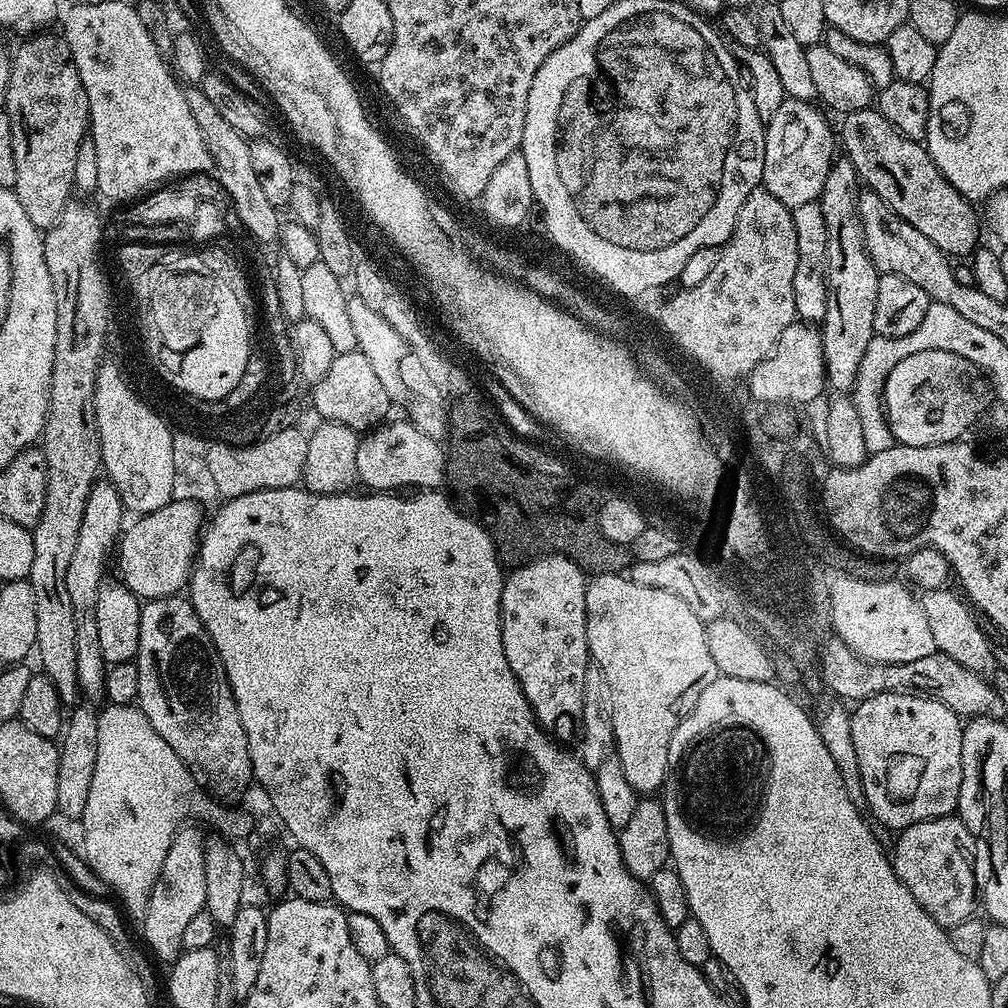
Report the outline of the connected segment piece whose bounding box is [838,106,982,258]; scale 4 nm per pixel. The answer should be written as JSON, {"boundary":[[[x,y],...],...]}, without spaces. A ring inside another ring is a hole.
{"boundary":[[[869,106],[862,110],[854,110],[843,117],[844,120],[838,124],[838,140],[844,143],[843,155],[851,162],[857,177],[866,183],[867,191],[878,194],[878,198],[892,212],[897,212],[914,230],[926,234],[938,250],[942,250],[949,258],[968,258],[976,251],[981,243],[982,220],[974,209],[973,201],[967,200],[934,166],[934,158],[930,158],[927,147],[919,140],[906,138],[890,123],[875,107]]]}

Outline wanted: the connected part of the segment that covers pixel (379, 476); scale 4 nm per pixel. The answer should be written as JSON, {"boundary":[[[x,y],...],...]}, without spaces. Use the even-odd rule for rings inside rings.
{"boundary":[[[399,418],[393,424],[381,423],[371,429],[367,434],[360,436],[358,458],[356,459],[356,474],[359,483],[365,484],[368,490],[400,490],[396,488],[412,488],[408,490],[436,490],[445,483],[444,466],[446,452],[441,441],[422,434],[415,426],[408,423],[407,419]]]}

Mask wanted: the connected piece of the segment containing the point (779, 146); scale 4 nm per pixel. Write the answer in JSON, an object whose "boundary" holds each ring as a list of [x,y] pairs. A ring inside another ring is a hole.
{"boundary":[[[787,98],[766,122],[762,187],[770,190],[770,194],[774,194],[774,198],[787,208],[794,209],[806,206],[806,202],[819,201],[826,186],[826,174],[834,159],[834,128],[828,125],[823,114],[815,103]]]}

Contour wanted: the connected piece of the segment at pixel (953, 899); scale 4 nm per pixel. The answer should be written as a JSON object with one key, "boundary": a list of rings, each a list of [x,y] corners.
{"boundary":[[[955,815],[939,816],[933,820],[923,820],[917,824],[912,824],[908,828],[899,829],[896,840],[896,849],[891,849],[890,859],[892,862],[892,869],[898,874],[898,878],[906,886],[906,890],[910,890],[910,894],[914,894],[914,898],[918,901],[918,906],[922,906],[922,910],[926,910],[926,914],[930,914],[930,918],[934,918],[934,922],[938,922],[944,929],[953,928],[958,922],[962,922],[966,918],[970,918],[978,908],[978,884],[976,888],[976,844],[978,848],[977,837],[972,835],[971,830],[964,825],[963,820],[957,818]]]}

